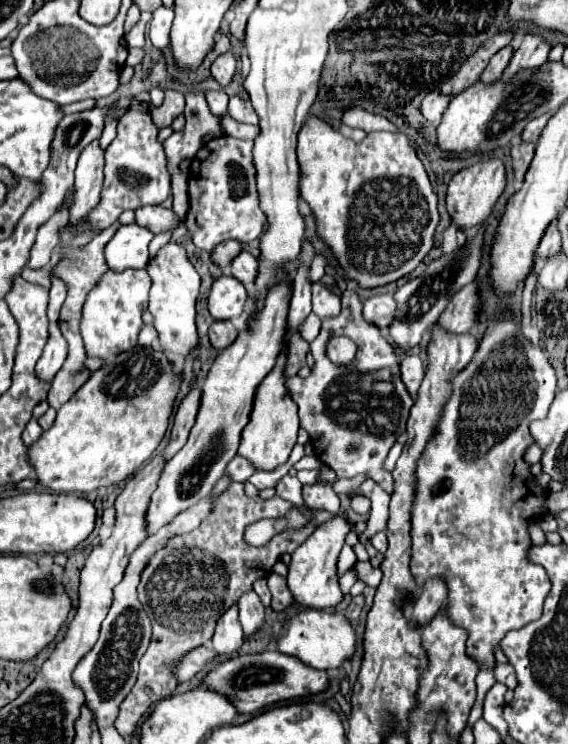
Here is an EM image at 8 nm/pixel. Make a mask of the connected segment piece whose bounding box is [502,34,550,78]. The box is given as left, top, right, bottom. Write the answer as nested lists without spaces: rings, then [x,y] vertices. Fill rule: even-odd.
[[[526,34],[520,42],[520,46],[516,46],[514,56],[510,60],[510,64],[506,66],[502,78],[512,78],[512,74],[516,74],[518,70],[532,70],[532,68],[540,68],[550,52],[550,44],[546,44],[540,36],[532,36]]]

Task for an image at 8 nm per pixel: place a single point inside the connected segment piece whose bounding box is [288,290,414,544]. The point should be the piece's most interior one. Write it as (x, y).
(338, 405)

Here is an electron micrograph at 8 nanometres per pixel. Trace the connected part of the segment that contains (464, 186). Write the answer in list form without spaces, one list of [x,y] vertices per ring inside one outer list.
[[[498,158],[482,160],[478,164],[472,164],[470,168],[464,168],[458,174],[454,174],[448,184],[448,194],[446,194],[446,208],[448,208],[448,214],[450,214],[450,220],[454,222],[454,226],[458,230],[466,232],[470,228],[484,224],[484,220],[490,216],[498,196],[502,194],[504,186],[506,186],[504,164]]]

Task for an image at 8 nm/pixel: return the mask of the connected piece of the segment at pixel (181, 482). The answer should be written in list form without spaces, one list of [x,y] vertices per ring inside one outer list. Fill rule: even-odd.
[[[284,282],[272,288],[266,296],[264,308],[246,322],[244,330],[238,334],[236,342],[228,346],[212,364],[206,382],[202,384],[202,404],[196,418],[196,424],[190,432],[188,442],[184,448],[166,464],[162,478],[158,482],[156,492],[146,510],[146,534],[156,534],[162,526],[172,522],[176,514],[184,512],[186,508],[194,506],[198,500],[210,494],[212,486],[224,470],[228,462],[236,456],[240,434],[248,424],[248,416],[252,412],[252,400],[256,394],[258,384],[266,374],[274,368],[276,356],[280,352],[282,338],[286,334],[286,314],[288,314],[288,294],[290,286]]]

